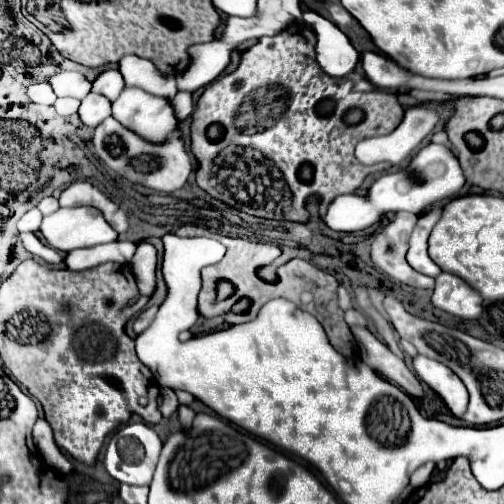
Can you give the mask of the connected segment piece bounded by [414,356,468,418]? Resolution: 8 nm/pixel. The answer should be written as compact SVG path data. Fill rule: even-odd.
M416 356L414 372L446 402L446 406L452 410L454 416L460 418L466 412L466 406L468 406L466 386L448 366L426 356Z

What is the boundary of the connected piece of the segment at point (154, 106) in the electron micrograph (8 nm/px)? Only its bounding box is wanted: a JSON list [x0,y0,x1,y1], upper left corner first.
[112,88,178,142]

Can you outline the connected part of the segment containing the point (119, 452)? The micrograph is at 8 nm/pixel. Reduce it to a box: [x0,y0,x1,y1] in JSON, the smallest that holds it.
[104,422,162,486]

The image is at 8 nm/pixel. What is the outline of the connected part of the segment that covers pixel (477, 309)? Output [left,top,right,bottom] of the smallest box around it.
[432,272,482,320]

